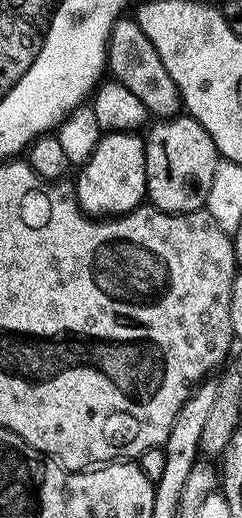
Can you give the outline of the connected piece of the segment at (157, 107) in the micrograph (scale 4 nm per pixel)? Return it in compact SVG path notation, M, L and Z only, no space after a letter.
M129 16L119 18L111 28L107 40L107 68L119 84L128 87L144 103L147 112L156 119L171 119L182 109L180 92L176 83L165 70L165 64L157 53L156 47L136 21Z

